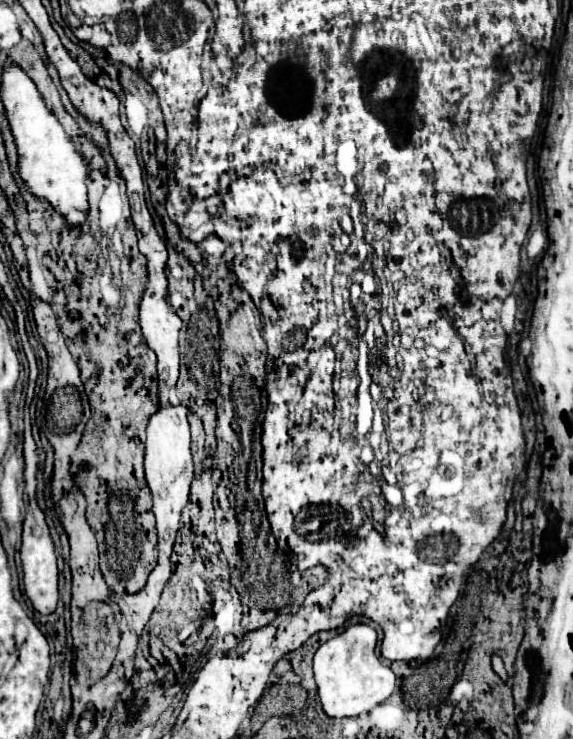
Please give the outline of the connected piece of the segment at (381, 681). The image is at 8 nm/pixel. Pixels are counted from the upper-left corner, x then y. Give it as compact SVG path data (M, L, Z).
M353 625L349 627L345 633L337 635L335 639L329 639L327 643L323 643L313 659L313 671L315 671L315 681L319 685L319 697L323 703L323 711L329 717L355 717L361 713L371 711L375 705L383 703L385 699L389 699L395 691L395 673L391 671L389 665L385 665L377 653L377 631L369 625Z

